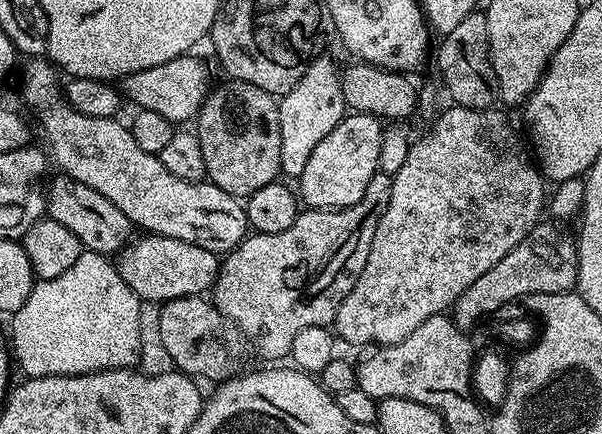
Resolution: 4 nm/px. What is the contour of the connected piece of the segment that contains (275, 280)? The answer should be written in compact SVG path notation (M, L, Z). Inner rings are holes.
M379 171L374 174L372 183L368 183L368 191L364 191L360 203L352 203L343 209L306 207L299 212L292 227L284 231L251 232L221 258L218 277L212 286L213 308L227 322L235 321L239 331L266 357L285 358L292 347L292 339L296 339L296 334L304 331L304 327L333 326L340 303L344 303L348 291L356 287L356 279L360 279L360 271L364 271L364 263L368 263L368 251L372 251L372 235L376 235L376 227L384 211L388 211L393 182L391 174Z

